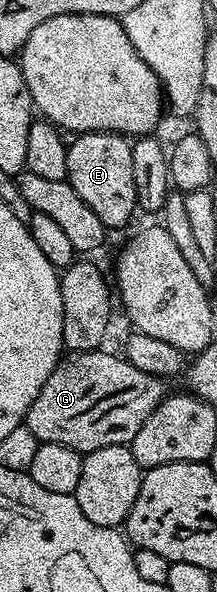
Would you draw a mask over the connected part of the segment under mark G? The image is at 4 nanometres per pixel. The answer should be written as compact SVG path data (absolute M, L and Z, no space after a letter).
M101 349L68 351L61 358L50 373L50 377L46 377L42 393L34 397L34 405L30 405L28 410L26 426L40 443L66 445L81 453L102 449L106 445L131 444L138 429L142 429L142 425L154 413L156 406L166 398L166 390L164 391L166 383L159 375L142 373L142 369L134 369L134 365L130 365L127 358L117 355L111 355L108 349Z

